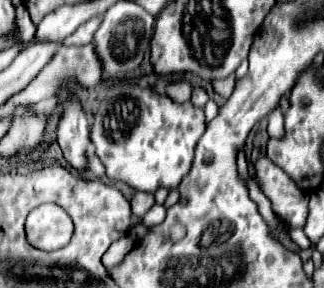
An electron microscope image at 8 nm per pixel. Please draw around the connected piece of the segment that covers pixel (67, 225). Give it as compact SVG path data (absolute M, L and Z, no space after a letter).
M41 205L37 207L25 223L27 241L43 251L55 251L67 245L73 235L73 225L67 213L59 205Z

